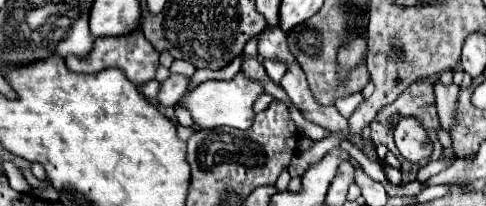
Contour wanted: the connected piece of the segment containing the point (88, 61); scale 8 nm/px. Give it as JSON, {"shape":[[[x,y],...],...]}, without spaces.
{"shape":[[[136,28],[132,34],[124,34],[124,38],[96,38],[94,40],[94,46],[92,50],[80,58],[80,56],[70,56],[66,60],[66,66],[72,70],[72,72],[86,72],[86,74],[94,74],[94,72],[100,72],[108,66],[118,66],[120,70],[124,70],[124,74],[128,76],[128,80],[138,88],[142,90],[142,86],[146,82],[150,82],[154,76],[156,76],[156,70],[160,66],[158,62],[158,52],[154,50],[154,46],[148,42],[148,38],[144,38],[144,32],[142,28]]]}

